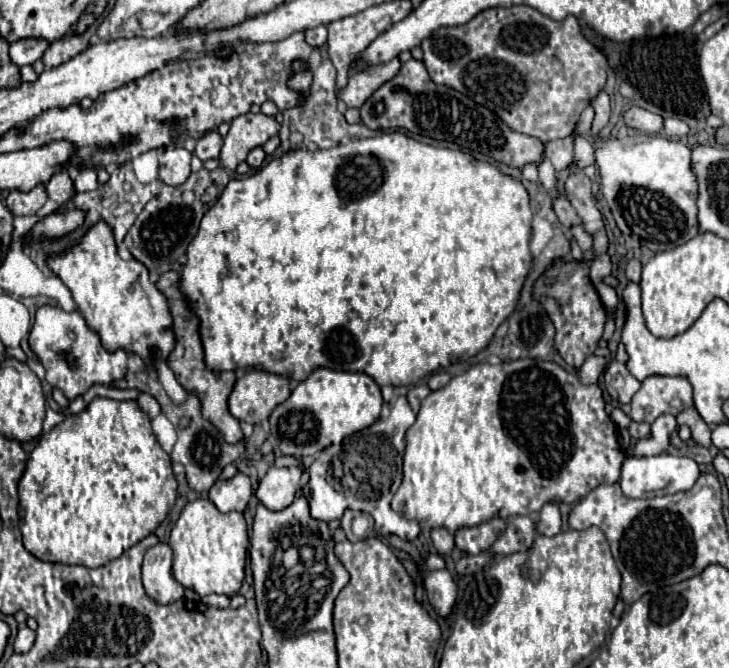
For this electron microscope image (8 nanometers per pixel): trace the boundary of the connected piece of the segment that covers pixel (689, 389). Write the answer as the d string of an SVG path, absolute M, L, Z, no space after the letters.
M649 376L631 400L629 416L635 422L653 422L661 414L679 414L693 406L693 386L687 378Z

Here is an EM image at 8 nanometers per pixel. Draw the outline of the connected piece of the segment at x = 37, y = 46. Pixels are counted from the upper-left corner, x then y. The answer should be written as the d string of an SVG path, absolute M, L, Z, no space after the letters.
M23 38L23 40L17 40L9 46L9 52L11 52L11 60L15 60L15 64L19 66L27 66L27 64L33 64L37 60L43 58L45 50L51 46L49 40L43 40L43 38Z

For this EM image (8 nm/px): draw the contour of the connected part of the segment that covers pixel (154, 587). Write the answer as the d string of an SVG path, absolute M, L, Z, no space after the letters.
M159 542L145 552L143 586L159 604L169 604L183 598L185 589L171 574L171 548L167 544Z

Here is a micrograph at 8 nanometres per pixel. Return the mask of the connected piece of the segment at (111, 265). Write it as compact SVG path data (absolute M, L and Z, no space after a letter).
M105 220L93 224L77 246L59 256L49 256L47 266L71 290L79 304L79 312L101 336L105 348L111 348L111 352L115 348L123 348L139 354L151 374L155 374L155 360L167 362L167 356L175 346L167 300L163 300L163 294L155 288L155 284L151 284L149 272L139 260L119 258L113 228Z

